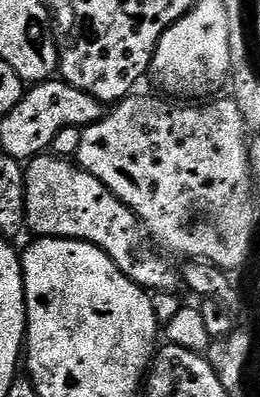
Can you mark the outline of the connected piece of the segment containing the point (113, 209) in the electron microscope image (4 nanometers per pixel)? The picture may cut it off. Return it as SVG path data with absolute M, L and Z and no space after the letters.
M51 153L34 157L25 170L25 224L31 233L34 232L34 236L73 238L76 241L89 242L104 251L115 265L142 289L160 293L177 293L180 290L183 283L180 272L175 267L173 269L162 254L136 255L135 252L141 247L143 227L133 210L126 207L125 202L119 200L101 180L74 162Z

